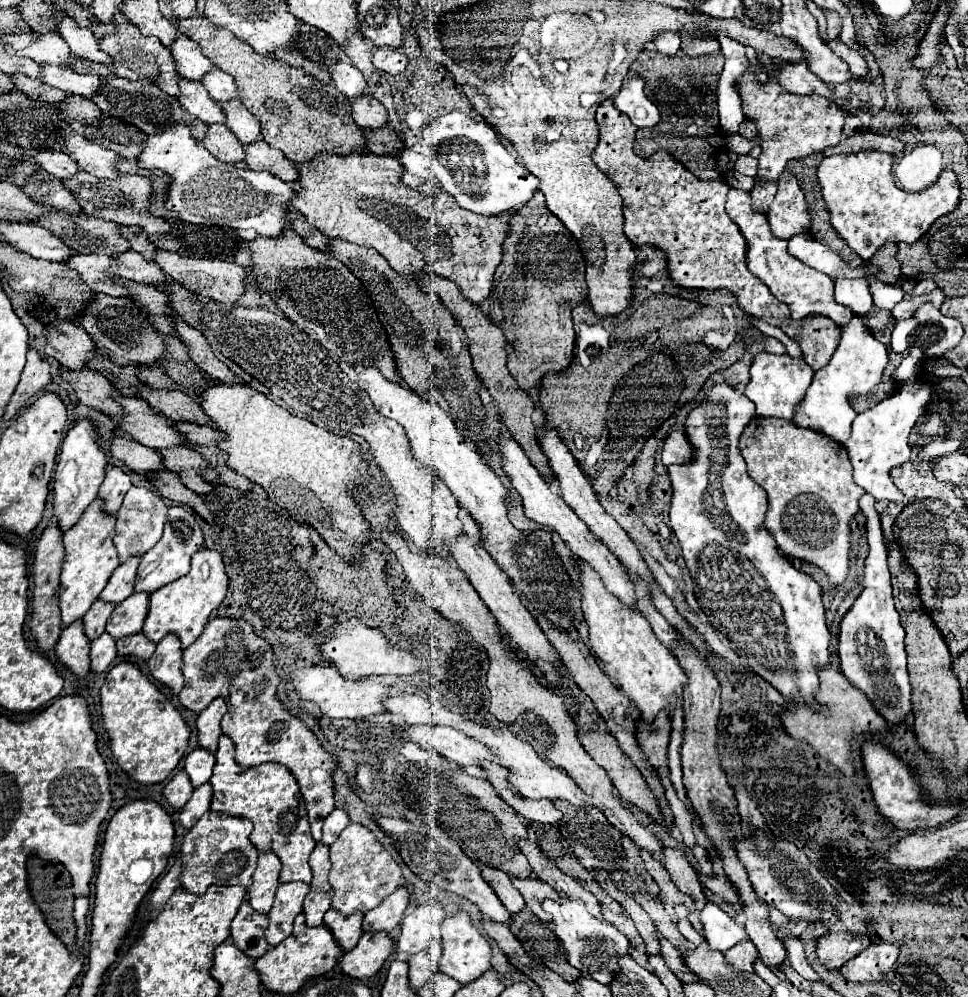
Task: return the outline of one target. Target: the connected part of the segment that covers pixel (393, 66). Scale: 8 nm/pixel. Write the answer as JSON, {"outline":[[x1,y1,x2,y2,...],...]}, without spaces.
{"outline":[[376,47,374,49,374,57,372,57,372,63,376,69,384,71,384,73,390,73,390,75,398,75,406,69,408,65,408,59,406,55,400,51,400,49,392,49,392,47]]}

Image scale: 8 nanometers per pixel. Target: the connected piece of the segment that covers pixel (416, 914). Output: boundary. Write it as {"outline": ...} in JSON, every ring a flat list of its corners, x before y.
{"outline":[[438,901,424,903,412,909,402,919,398,951,406,955,414,955,420,949,426,949,432,941,440,941,440,925,446,913]]}

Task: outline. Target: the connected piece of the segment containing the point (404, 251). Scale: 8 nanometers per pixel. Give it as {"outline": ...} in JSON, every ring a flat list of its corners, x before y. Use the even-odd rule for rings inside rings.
{"outline":[[322,151,296,167,302,189,292,199,292,207,326,237,344,237,346,241,374,247,398,273,418,273,432,267,436,275,456,281,464,297,476,301,476,305,490,295,510,215,480,217,460,209,444,191,436,197,426,197,410,189,400,181,402,165,396,157,372,153,342,157]]}

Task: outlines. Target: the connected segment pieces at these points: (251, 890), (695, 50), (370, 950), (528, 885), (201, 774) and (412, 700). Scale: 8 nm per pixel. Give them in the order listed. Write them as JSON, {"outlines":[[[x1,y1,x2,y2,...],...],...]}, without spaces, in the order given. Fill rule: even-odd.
{"outlines":[[[260,853,258,867,254,871,254,883,248,887,248,903,256,913,268,915,274,903,274,893,278,889,278,873,282,865,280,859,272,853]],[[680,33,680,39,682,39,682,51,686,55,706,55,706,53,714,53,714,51,720,51,720,45,712,39,698,39,698,37,692,37,688,33]],[[364,933,358,941,358,945,344,953,340,967,346,975,366,981,374,977,388,955,392,953,392,939,388,933]],[[510,877,512,885,520,891,520,895,524,897,526,901,526,907,544,923,548,923,548,913,542,911,540,907,540,901,544,899,560,899,560,895,550,887,550,885,544,885,540,879,536,877]],[[196,747,192,753,188,753,188,757,184,759,184,771,188,773,194,787,200,787,210,781,214,761,216,761,214,755,200,749,200,747]],[[396,695,396,697,384,699,384,709,390,715,400,715,406,725,414,725,414,723,422,723,418,721,418,717,422,715,418,709,422,709,422,705,426,703,428,699,418,695]]]}

